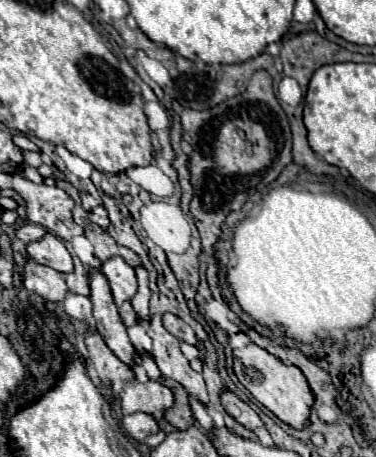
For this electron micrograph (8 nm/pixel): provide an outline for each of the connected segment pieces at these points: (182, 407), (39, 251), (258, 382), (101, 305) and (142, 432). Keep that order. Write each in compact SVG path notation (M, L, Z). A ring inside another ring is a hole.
M159 378L159 382L163 386L167 386L173 396L175 396L175 404L171 408L165 410L165 420L175 426L177 430L183 430L185 424L189 426L189 418L191 418L191 410L189 410L189 402L187 402L187 392L183 390L183 386L179 386L179 382L171 380L171 378Z
M49 232L41 240L29 242L27 244L27 254L29 254L29 258L37 260L39 264L51 266L57 272L65 274L65 272L73 270L73 260L71 260L71 254L67 252L65 244Z
M255 344L233 350L233 358L235 358L235 362L233 362L235 376L265 408L269 408L279 420L283 420L285 424L289 424L293 428L307 426L309 408L313 404L313 394L299 368L283 364L279 358L271 356L267 350L259 348Z
M95 272L91 276L91 302L93 302L93 318L97 332L109 346L109 350L127 366L137 366L137 354L135 348L127 336L127 330L119 318L117 306L111 296L111 288L107 286L107 280L101 272Z
M135 412L135 414L129 414L129 416L123 416L121 420L121 426L125 428L125 432L135 438L135 440L145 440L149 434L157 432L159 426L157 422L153 420L153 416L145 414L145 412Z

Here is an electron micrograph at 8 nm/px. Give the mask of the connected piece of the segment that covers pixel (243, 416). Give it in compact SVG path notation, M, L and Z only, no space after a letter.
M223 390L223 392L219 394L219 398L221 398L221 406L225 408L225 412L227 412L229 416L233 416L237 422L241 422L243 426L247 426L249 430L253 430L253 428L257 428L257 426L263 426L263 422L259 420L259 416L257 416L243 400L239 400L235 392Z

